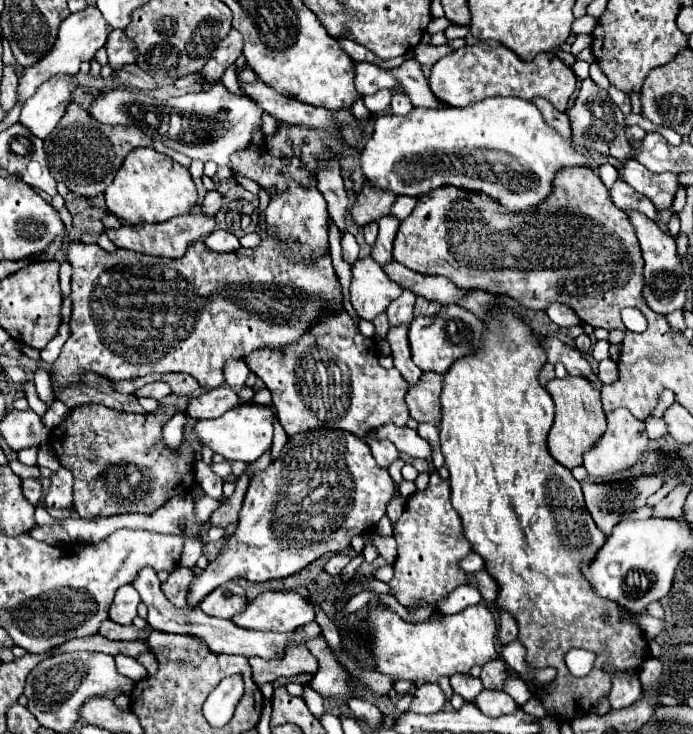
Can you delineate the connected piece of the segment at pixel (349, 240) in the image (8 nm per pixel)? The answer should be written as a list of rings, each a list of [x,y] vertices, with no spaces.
[[[345,233],[341,245],[343,245],[343,259],[349,263],[355,263],[357,255],[359,255],[359,245],[357,245],[355,237],[351,233]]]

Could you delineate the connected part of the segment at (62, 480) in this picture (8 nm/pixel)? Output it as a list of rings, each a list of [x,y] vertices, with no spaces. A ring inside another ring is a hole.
[[[61,467],[59,471],[55,471],[51,475],[51,489],[47,493],[47,507],[55,507],[55,509],[69,509],[73,507],[73,475],[69,469]]]

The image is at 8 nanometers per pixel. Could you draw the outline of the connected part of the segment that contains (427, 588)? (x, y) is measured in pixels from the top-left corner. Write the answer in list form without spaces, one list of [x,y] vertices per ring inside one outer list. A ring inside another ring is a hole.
[[[431,473],[425,491],[417,491],[407,499],[405,511],[395,523],[393,537],[399,545],[399,553],[393,563],[393,579],[387,585],[403,607],[411,609],[419,603],[427,603],[435,609],[455,587],[467,583],[467,573],[459,567],[459,561],[471,553],[471,543],[451,505],[449,481],[441,479],[437,473]]]

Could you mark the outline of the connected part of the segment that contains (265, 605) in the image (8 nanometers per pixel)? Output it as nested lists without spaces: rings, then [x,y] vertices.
[[[261,593],[247,601],[243,613],[231,621],[237,627],[253,631],[295,631],[305,623],[313,621],[315,613],[309,599],[299,593]]]

